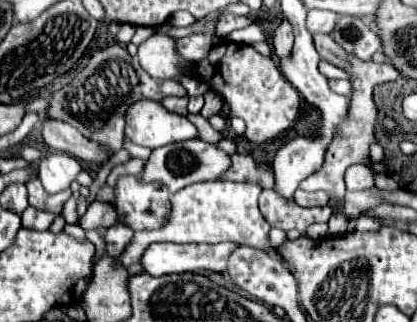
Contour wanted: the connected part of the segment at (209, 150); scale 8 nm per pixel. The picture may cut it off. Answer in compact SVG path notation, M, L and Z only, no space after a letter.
M189 139L173 145L153 149L151 157L145 163L143 179L145 181L163 181L171 193L201 181L219 181L231 169L231 155L219 149L217 145L205 143L201 139Z

